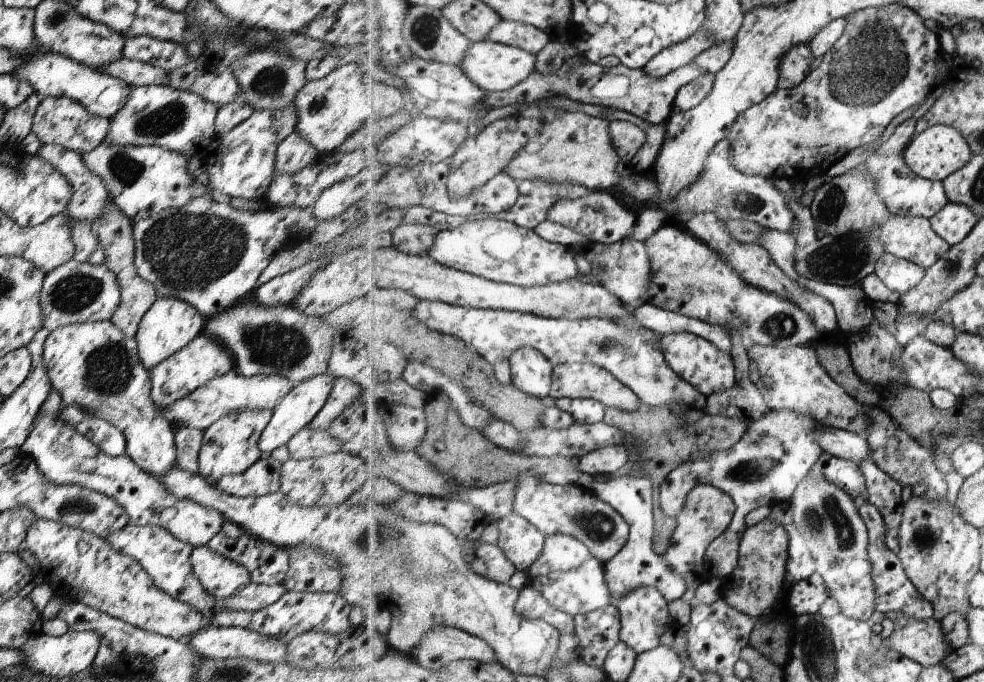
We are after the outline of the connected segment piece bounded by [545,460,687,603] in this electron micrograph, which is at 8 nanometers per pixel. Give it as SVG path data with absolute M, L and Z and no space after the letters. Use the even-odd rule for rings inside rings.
M551 462L547 466L547 474L545 474L545 480L547 482L553 482L553 484L579 484L579 486L587 486L591 490L597 492L597 497L601 498L604 502L611 504L617 512L621 514L627 520L631 530L631 540L623 548L613 560L605 563L605 578L607 578L607 584L611 588L611 594L615 598L616 603L621 599L621 596L633 592L635 588L639 586L655 586L659 588L659 592L667 598L667 601L675 602L685 596L687 592L687 582L681 578L679 574L674 572L673 568L665 562L661 554L655 552L655 498L653 498L653 482L651 478L637 478L633 476L635 472L627 472L613 478L613 480L607 480L607 482L597 482L591 475L582 473L579 470L571 470L571 468L565 468L563 462Z

